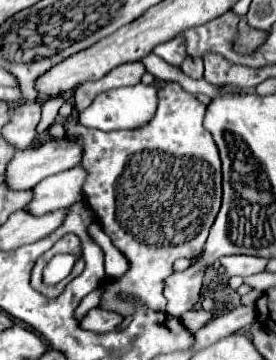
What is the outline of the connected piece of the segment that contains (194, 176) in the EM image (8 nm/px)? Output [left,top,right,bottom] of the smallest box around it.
[64,83,222,317]

